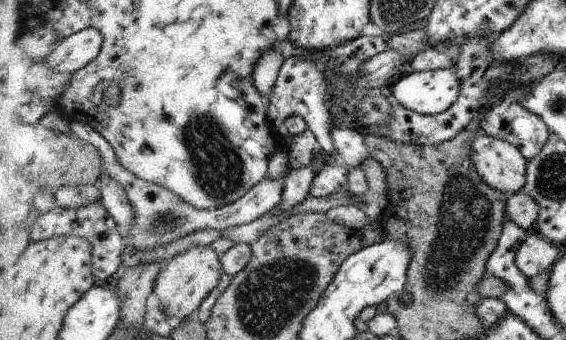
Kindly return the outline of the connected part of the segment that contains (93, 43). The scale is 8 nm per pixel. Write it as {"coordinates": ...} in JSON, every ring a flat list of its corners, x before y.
{"coordinates":[[88,28,64,38,47,62,58,73,73,74,95,60,102,53,104,43,104,34,99,29]]}

